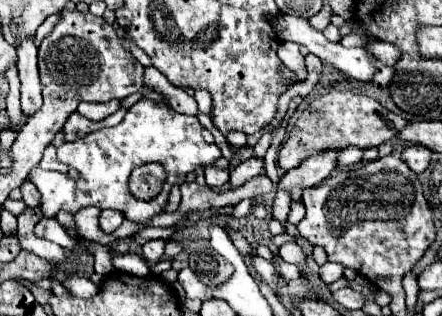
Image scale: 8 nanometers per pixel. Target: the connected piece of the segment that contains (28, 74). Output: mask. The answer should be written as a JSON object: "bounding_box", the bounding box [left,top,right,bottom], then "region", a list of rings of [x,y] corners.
{"bounding_box":[17,37,41,115],"region":[[[23,37],[17,43],[17,67],[21,81],[21,109],[23,115],[33,115],[41,107],[41,85],[37,71],[37,47],[33,37]]]}

